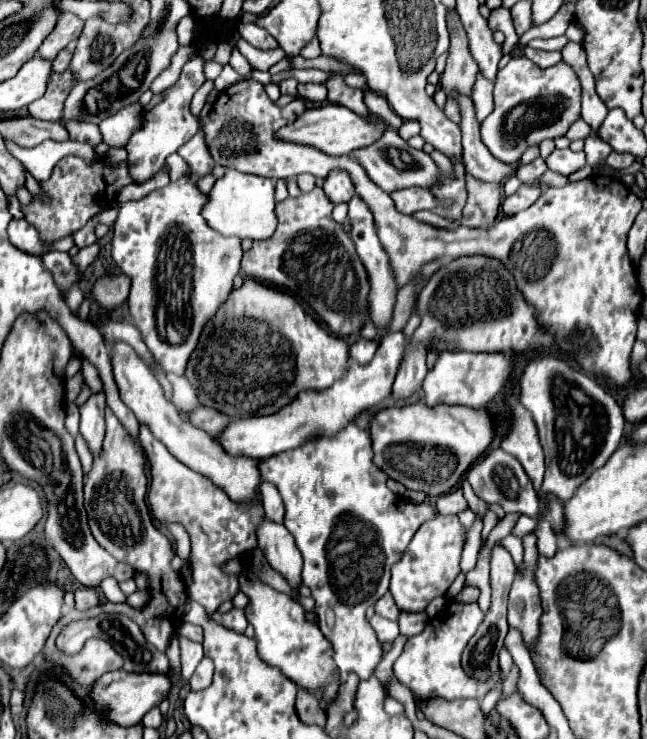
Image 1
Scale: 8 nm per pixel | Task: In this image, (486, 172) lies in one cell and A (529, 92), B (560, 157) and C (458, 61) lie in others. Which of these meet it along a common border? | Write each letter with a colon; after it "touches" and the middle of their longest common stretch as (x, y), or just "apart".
A: touches (490, 152)
B: apart
C: touches (459, 94)

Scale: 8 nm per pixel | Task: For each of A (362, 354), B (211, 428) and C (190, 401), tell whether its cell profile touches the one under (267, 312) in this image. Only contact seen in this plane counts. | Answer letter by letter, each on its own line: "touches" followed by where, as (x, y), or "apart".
A: touches (349, 351)
B: touches (217, 410)
C: touches (194, 390)

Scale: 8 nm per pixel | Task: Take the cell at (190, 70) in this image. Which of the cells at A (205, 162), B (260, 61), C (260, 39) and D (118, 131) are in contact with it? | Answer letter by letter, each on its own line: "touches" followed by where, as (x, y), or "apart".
A: touches (188, 140)
B: apart
C: apart
D: touches (131, 135)

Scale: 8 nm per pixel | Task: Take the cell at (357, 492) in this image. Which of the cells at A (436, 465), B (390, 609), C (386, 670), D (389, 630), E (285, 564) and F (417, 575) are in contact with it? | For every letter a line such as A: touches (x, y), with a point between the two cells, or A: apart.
A: touches (373, 455)
B: touches (380, 597)
C: touches (377, 665)
D: touches (374, 632)
E: touches (297, 550)
F: touches (406, 548)

